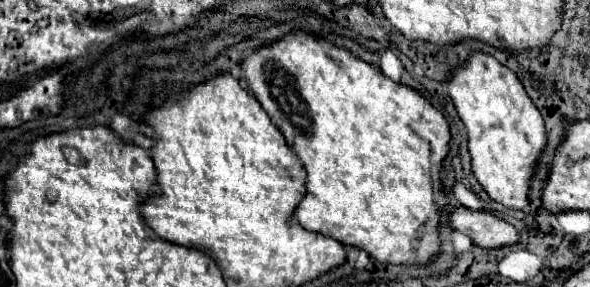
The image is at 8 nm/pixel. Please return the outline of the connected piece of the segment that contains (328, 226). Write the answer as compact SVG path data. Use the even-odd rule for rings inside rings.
M299 30L299 32L289 32L283 38L277 38L273 42L267 42L259 48L255 48L255 52L251 52L249 56L245 56L239 62L239 70L243 80L249 84L249 88L253 90L253 96L259 100L259 104L265 108L265 112L269 114L269 118L273 120L273 124L281 130L281 134L285 136L287 146L297 154L297 158L301 160L307 176L305 176L305 196L303 200L295 206L293 210L293 220L297 224L301 224L307 230L331 236L343 244L351 244L357 246L365 252L369 252L371 256L375 256L379 262L405 262L405 264L415 264L415 262L429 262L437 250L439 250L439 232L437 232L437 224L439 224L439 216L437 212L447 204L447 198L441 192L441 162L447 154L449 148L449 124L443 118L443 114L433 108L415 88L399 84L395 80L391 80L389 76L385 76L379 68L375 68L373 64L357 58L351 50L337 46L329 40L319 38L317 34Z

